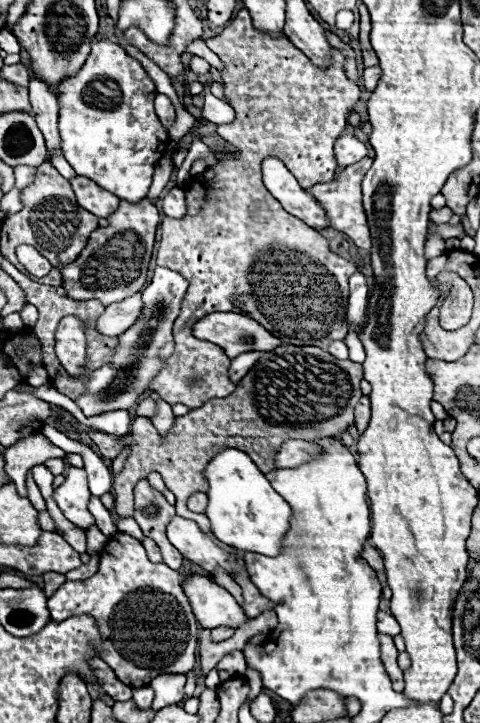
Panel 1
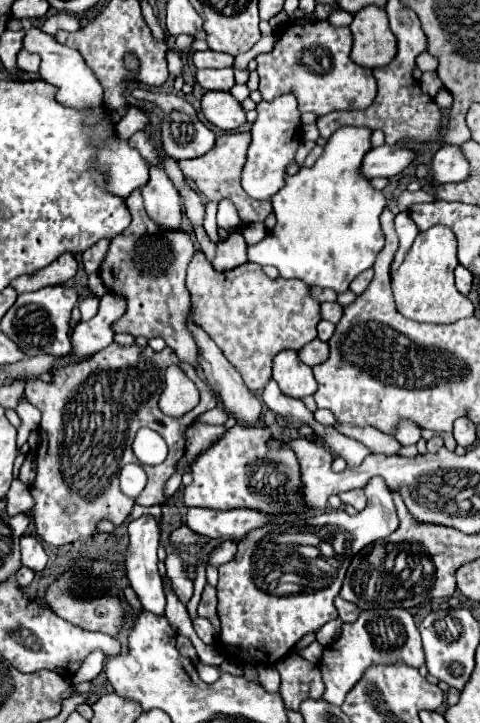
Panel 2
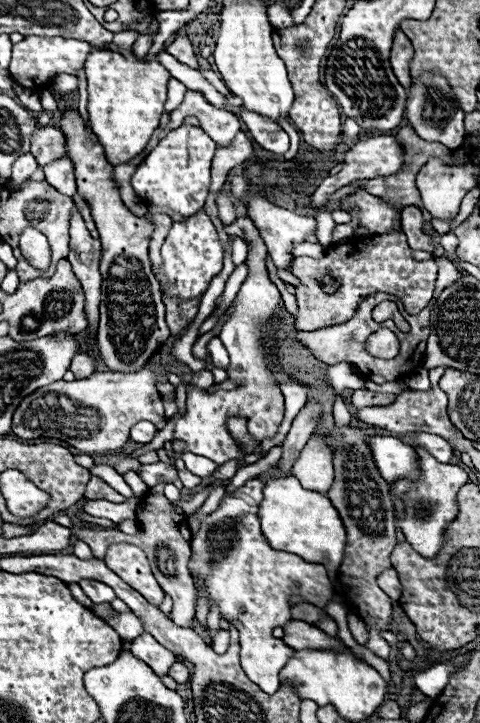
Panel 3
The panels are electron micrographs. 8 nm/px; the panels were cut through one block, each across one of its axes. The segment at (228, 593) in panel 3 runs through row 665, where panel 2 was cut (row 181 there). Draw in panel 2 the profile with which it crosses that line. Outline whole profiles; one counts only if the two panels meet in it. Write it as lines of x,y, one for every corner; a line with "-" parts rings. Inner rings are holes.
284,94
274,98
272,102
260,102
256,106
258,118
252,124
252,142
248,146
246,164
242,170
242,188
254,200
270,200
286,180
286,168
294,162
294,154
302,142
302,126
300,112
296,110
296,98
292,94

